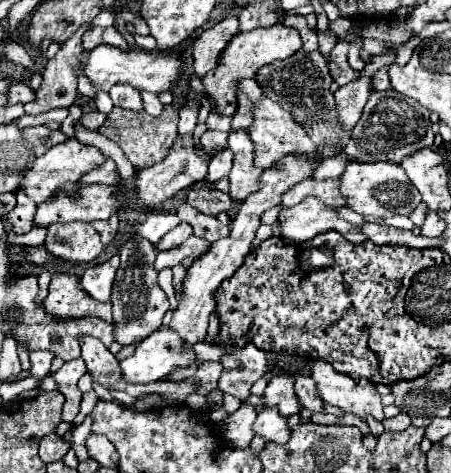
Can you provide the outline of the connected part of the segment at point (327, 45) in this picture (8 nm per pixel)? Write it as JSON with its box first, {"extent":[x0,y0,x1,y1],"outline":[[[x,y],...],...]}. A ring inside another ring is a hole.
{"extent":[318,31,338,54],"outline":[[[328,31],[326,33],[318,33],[319,49],[323,54],[330,52],[331,49],[336,45],[337,41],[338,38],[331,31]]]}

